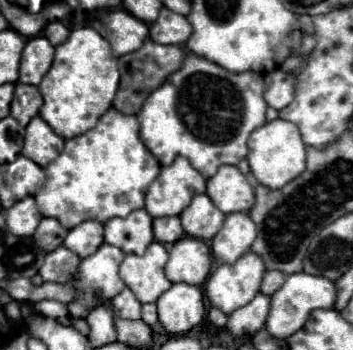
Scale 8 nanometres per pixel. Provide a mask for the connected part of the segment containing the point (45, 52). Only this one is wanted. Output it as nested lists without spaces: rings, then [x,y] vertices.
[[[42,35],[32,37],[22,51],[18,81],[28,85],[38,85],[40,79],[48,73],[52,59],[54,59],[54,47],[48,43],[48,39]]]

